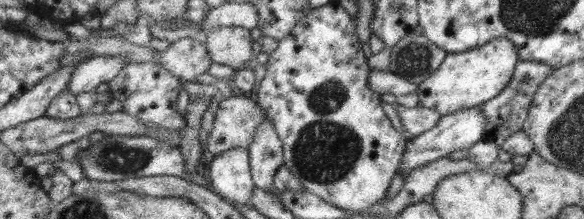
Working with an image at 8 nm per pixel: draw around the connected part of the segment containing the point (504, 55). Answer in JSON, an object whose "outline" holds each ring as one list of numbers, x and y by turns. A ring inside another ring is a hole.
{"outline":[[504,37,492,39,475,49,448,53,441,67,419,85,416,99,423,106,436,109,443,116,475,107,495,98,508,85,518,61,519,52,516,51,515,44]]}

